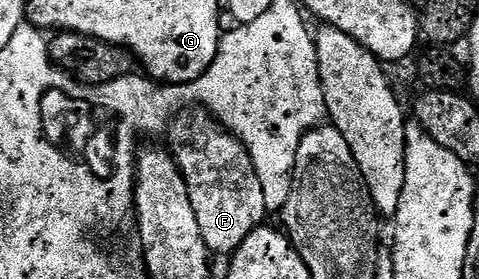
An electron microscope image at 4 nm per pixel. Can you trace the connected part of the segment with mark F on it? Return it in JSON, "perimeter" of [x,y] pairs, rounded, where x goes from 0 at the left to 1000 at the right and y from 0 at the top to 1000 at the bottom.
{"perimeter":[[[415,384],[378,391],[351,437],[349,491],[355,545],[388,642],[397,742],[405,742],[405,785],[413,785],[413,828],[422,828],[436,910],[491,907],[514,842],[545,817],[553,803],[551,774],[564,763],[518,530],[432,391]]]}

